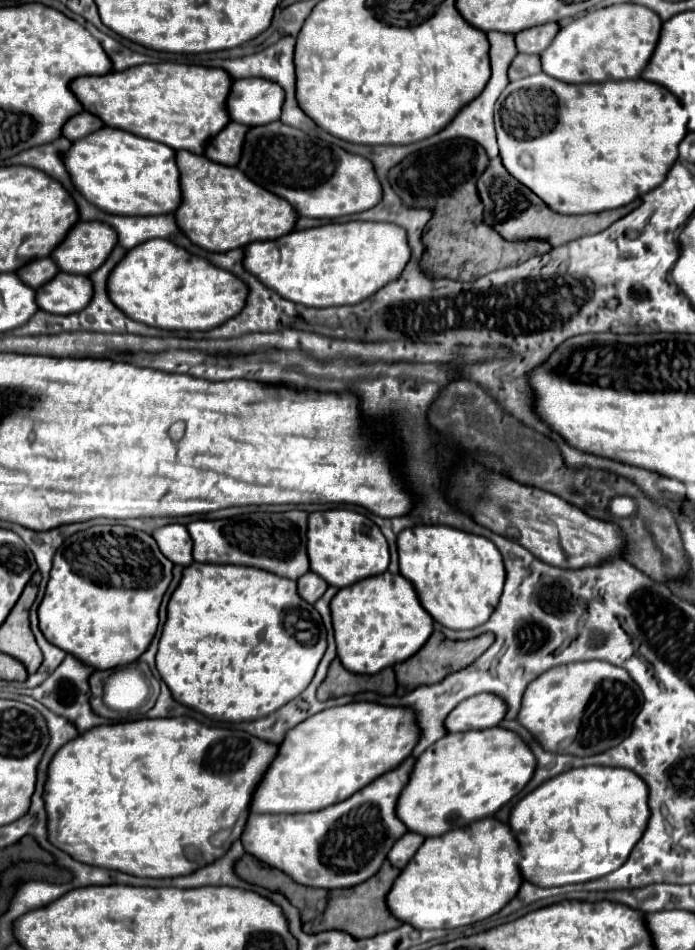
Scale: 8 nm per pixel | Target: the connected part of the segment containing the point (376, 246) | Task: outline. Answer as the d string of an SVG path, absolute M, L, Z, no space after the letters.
M349 221L349 223L327 223L321 227L313 227L313 229L303 229L303 231L291 231L279 239L273 241L257 241L257 243L249 243L247 247L243 247L243 267L255 275L265 287L269 287L271 291L279 293L283 299L289 299L293 303L305 305L305 307L333 307L333 305L355 305L361 303L363 299L371 297L377 289L381 289L383 285L389 283L389 279L397 279L397 275L401 275L405 263L409 261L409 245L407 245L407 235L401 227L393 225L393 223L371 223L371 221Z

